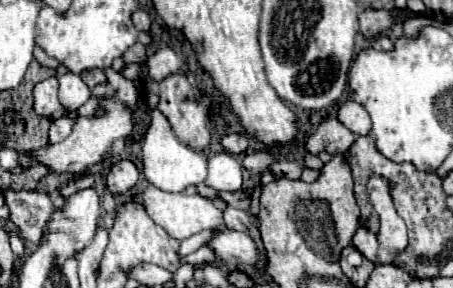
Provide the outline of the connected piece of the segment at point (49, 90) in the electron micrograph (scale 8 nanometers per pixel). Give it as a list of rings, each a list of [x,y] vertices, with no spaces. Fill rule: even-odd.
[[[46,78],[34,88],[34,110],[46,118],[60,118],[64,114],[62,104],[58,102],[58,80]]]

